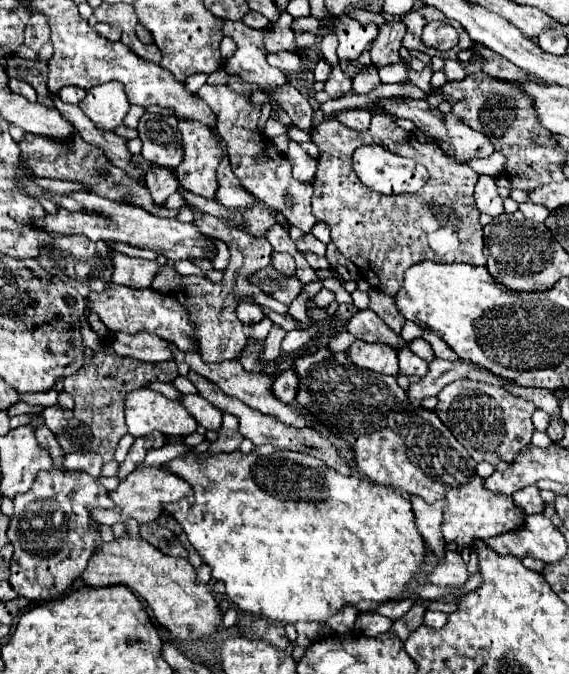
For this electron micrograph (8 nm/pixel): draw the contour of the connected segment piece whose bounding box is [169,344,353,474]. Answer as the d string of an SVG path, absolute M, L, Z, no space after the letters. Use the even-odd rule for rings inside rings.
M169 344L169 350L173 352L173 360L177 362L177 368L179 368L179 374L181 376L185 376L185 378L189 378L193 384L195 384L195 388L199 390L199 394L205 398L205 400L209 400L215 408L219 408L221 412L229 412L229 414L233 414L237 420L239 420L239 432L245 436L245 438L249 438L255 446L261 446L261 444L273 444L273 446L277 446L277 448L283 448L283 450L295 450L295 452L303 452L303 454L309 454L309 456L315 456L315 458L319 458L319 460L323 460L329 468L333 468L333 470L337 470L339 474L351 474L353 470L351 470L351 466L337 454L337 450L335 450L335 446L329 442L329 440L325 440L319 432L315 432L313 428L293 428L293 426L289 426L289 424L283 424L281 420L277 420L275 416L269 416L269 414L263 414L263 412L257 412L257 410L253 410L253 408L249 408L247 404L243 404L241 400L237 400L237 398L231 398L231 396L225 396L223 392L221 392L221 388L219 386L215 386L213 382L209 382L207 378L203 378L203 376L199 376L197 372L193 372L187 364L185 364L185 358L183 358L183 352L173 344Z

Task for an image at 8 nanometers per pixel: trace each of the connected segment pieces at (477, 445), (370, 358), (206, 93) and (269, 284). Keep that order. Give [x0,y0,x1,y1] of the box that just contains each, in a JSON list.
[[435,380,537,466],[347,340,399,374],[197,84,317,232],[253,266,303,306]]

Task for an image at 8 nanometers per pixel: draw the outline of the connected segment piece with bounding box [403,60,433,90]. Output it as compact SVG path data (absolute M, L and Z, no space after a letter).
M403 60L403 66L407 68L407 72L409 72L409 80L413 82L413 84L417 84L417 86L421 86L421 90L427 90L429 88L429 78L431 78L431 64L427 64L421 72L417 72L417 70L413 70L411 68L411 64L407 62L407 60Z

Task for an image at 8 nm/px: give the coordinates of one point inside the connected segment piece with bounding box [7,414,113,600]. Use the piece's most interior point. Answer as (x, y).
(54, 518)

